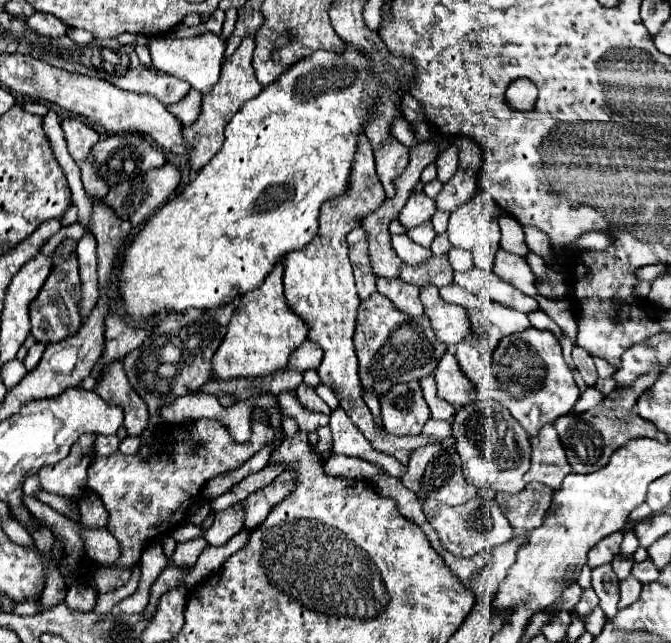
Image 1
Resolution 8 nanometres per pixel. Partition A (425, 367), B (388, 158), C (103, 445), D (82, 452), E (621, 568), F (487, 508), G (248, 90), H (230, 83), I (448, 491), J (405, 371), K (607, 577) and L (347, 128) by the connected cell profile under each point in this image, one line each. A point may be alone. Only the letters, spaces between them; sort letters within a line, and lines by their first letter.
A J
B
C
D
E
F
G H
I
K
L

